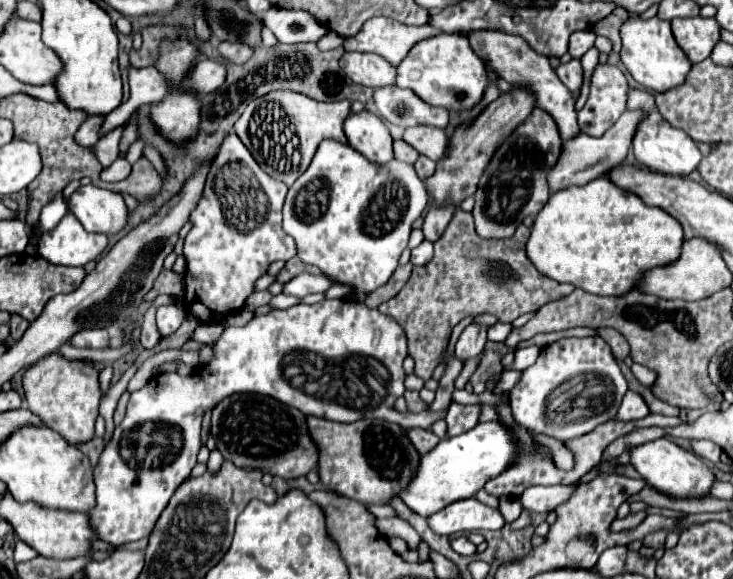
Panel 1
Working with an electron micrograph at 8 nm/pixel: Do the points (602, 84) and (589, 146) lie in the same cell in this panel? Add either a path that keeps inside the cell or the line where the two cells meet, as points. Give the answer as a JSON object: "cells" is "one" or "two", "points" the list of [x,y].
{"cells":"two","points":[[579,132],[586,133],[586,135],[592,137],[601,137],[616,123],[622,116],[622,113],[627,110]]}

